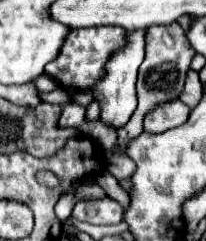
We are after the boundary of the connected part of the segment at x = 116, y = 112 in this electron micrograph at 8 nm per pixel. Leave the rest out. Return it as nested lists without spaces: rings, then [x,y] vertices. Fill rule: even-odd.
[[[144,29],[128,33],[128,45],[112,55],[112,61],[106,63],[106,77],[92,89],[94,99],[100,103],[100,119],[112,129],[120,129],[128,123],[130,115],[136,109],[136,75],[144,59]]]

